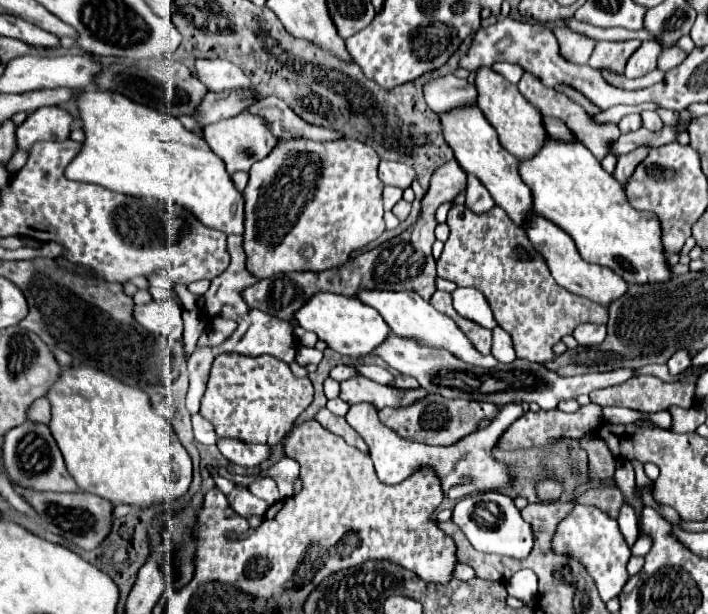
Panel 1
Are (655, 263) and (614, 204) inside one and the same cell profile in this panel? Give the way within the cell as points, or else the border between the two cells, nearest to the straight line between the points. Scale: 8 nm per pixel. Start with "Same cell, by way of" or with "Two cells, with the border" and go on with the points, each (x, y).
Same cell, by way of (627, 238)

